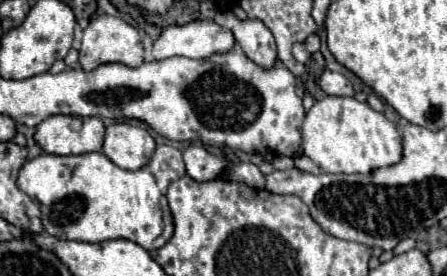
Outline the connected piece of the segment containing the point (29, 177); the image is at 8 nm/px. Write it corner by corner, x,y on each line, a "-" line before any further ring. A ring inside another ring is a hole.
163,144
155,148
147,165
135,172
115,166
99,152
79,156
41,154
21,166
17,186
37,202
45,232
59,240
103,242
127,238
147,250
163,232
160,196
166,195
173,180
185,174
183,152

